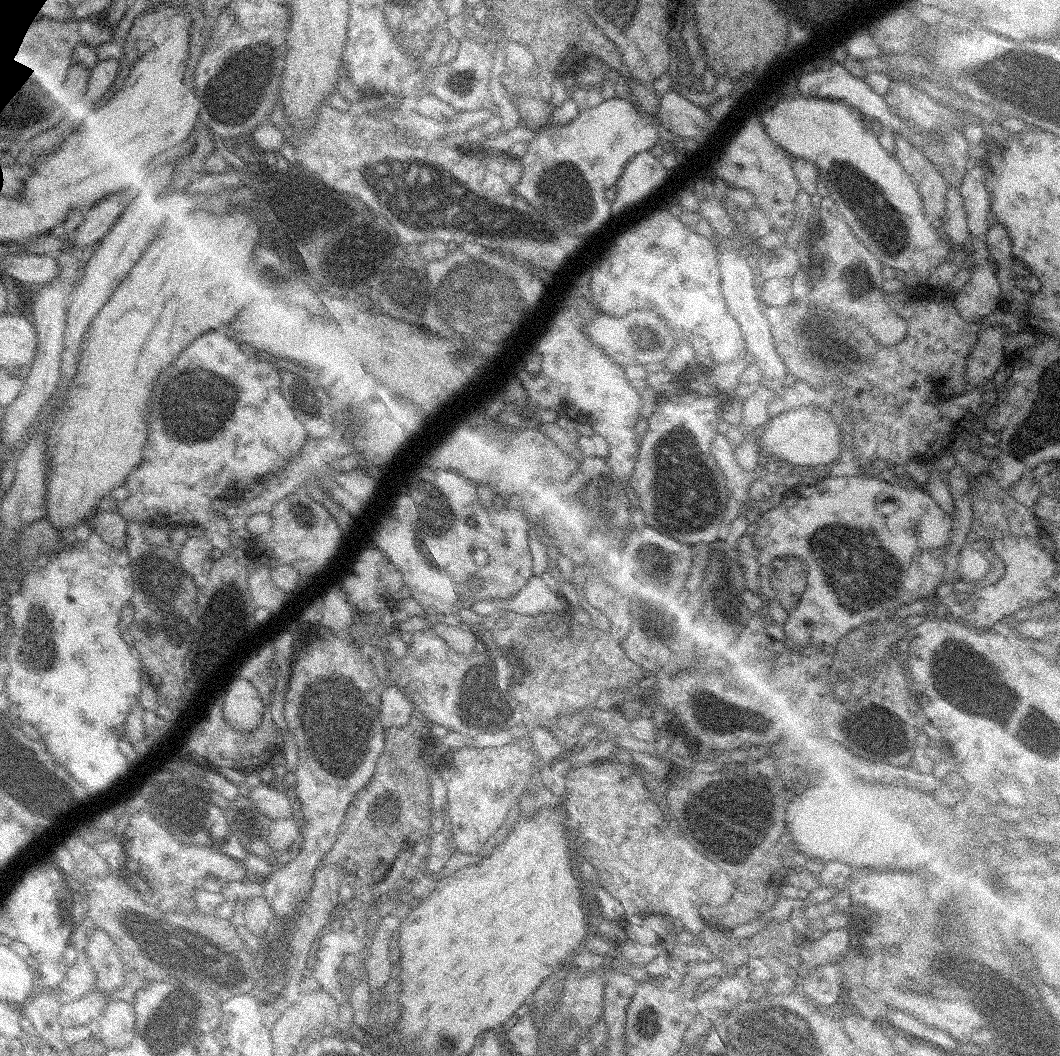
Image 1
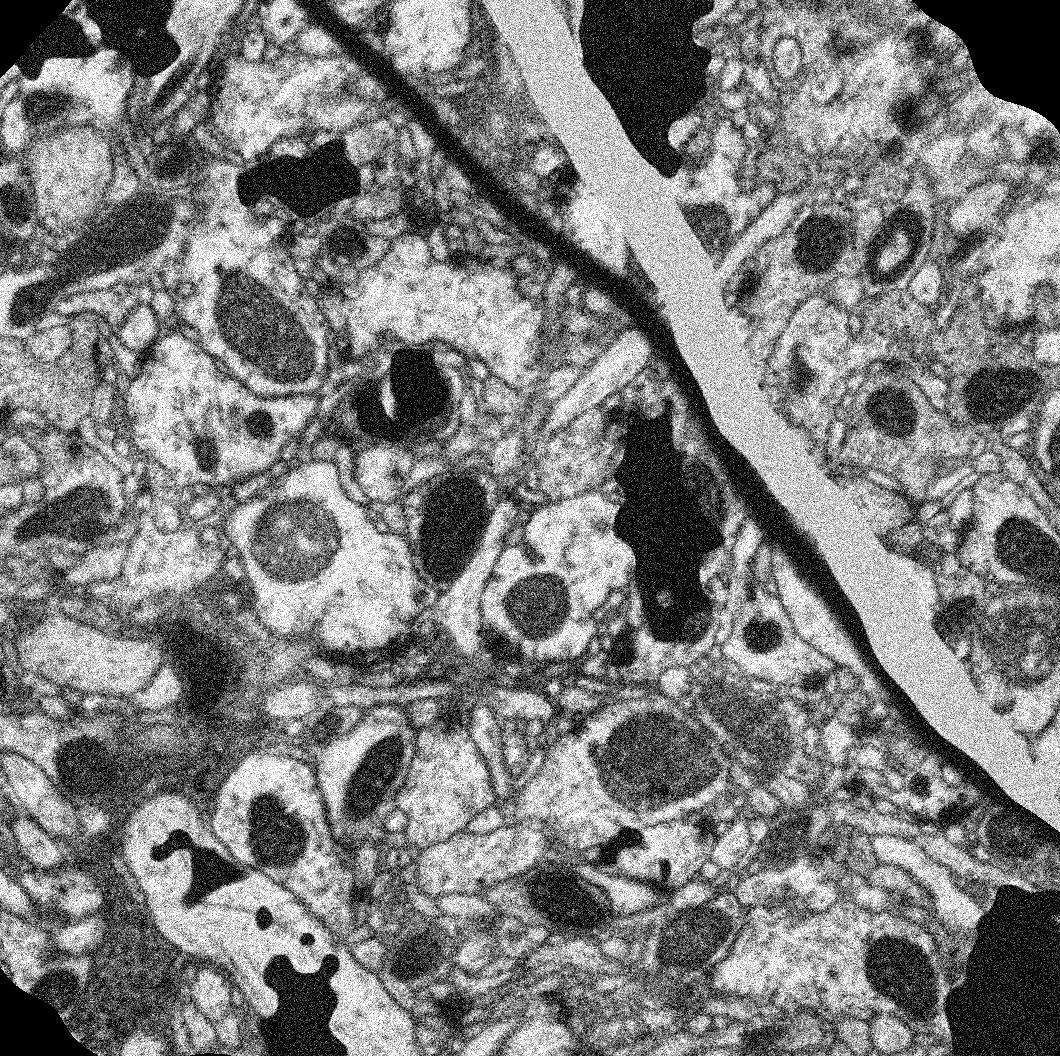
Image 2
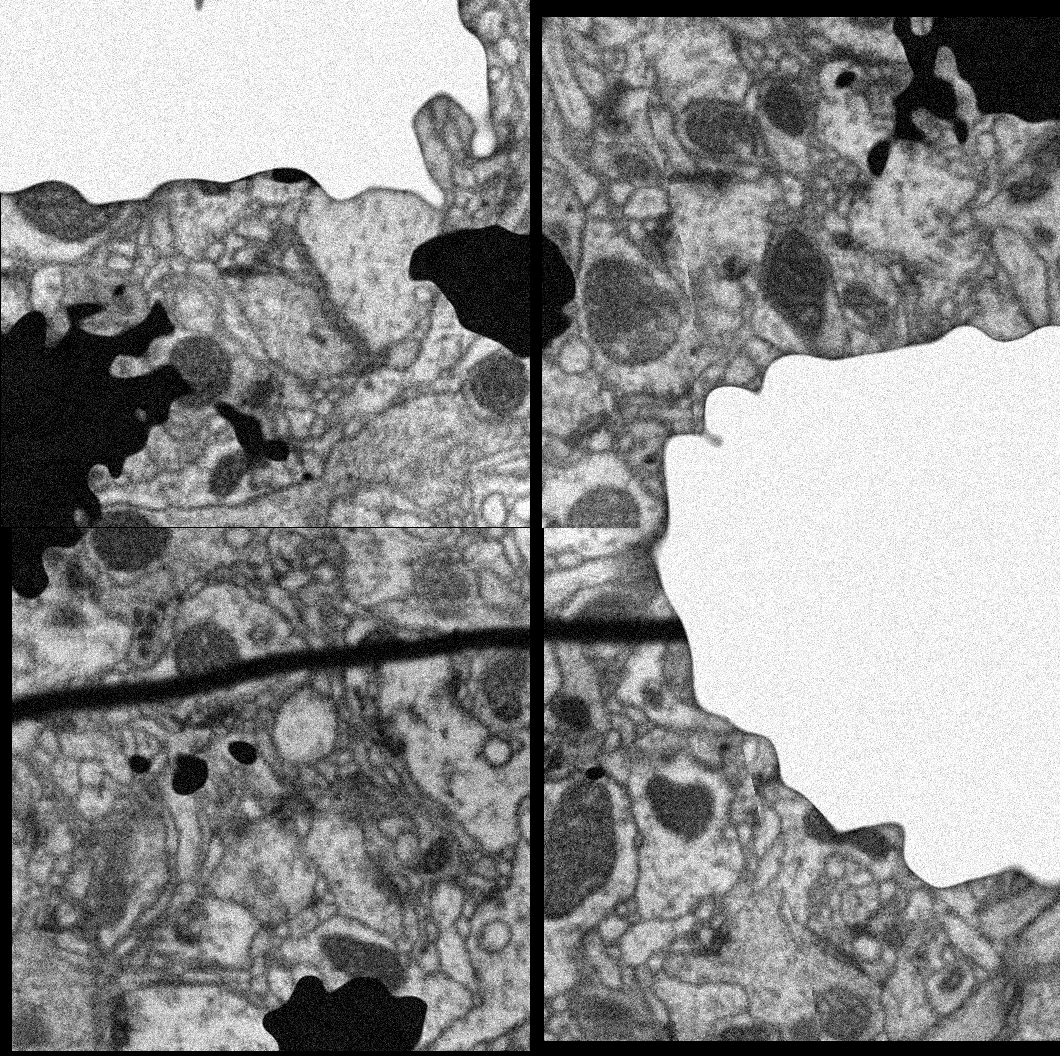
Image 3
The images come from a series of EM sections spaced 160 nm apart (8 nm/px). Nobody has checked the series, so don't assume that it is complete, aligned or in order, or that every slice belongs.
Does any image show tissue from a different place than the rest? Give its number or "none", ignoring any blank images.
none

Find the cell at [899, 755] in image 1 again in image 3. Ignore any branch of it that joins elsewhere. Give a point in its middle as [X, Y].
[410, 445]

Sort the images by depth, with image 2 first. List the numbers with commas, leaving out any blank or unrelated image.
2, 3, 1

